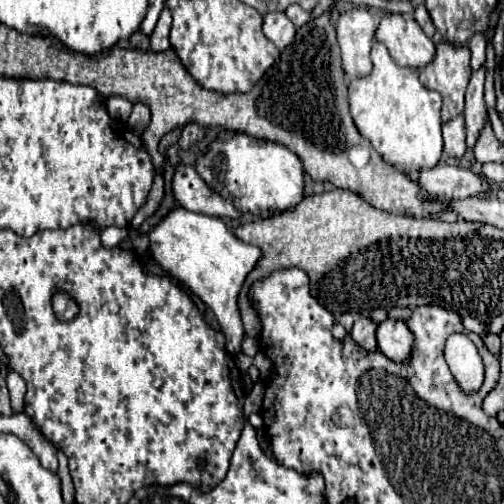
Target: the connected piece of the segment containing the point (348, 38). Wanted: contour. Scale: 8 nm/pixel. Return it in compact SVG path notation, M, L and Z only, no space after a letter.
M351 8L339 14L335 22L337 42L341 48L343 70L347 78L367 76L371 72L371 40L375 34L375 20L367 8Z

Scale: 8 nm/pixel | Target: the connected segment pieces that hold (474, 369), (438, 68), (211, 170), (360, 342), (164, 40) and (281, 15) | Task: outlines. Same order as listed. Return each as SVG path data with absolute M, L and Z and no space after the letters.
M451 334L445 344L445 362L465 394L475 394L483 384L483 362L475 344L465 334Z
M445 40L437 42L435 58L419 68L419 80L425 88L437 90L443 96L441 120L447 122L463 112L465 106L465 88L469 84L471 66L469 66L469 46L457 46Z
M233 132L215 140L209 152L197 160L195 168L217 194L233 200L237 210L257 218L271 218L275 214L293 210L305 198L305 172L301 160L281 144L257 140L241 132Z
M359 318L355 324L353 324L353 328L351 328L351 338L353 338L353 342L359 346L359 348L363 348L363 350L367 350L367 352L375 352L377 350L377 340L375 340L375 322L371 322L371 320L367 320L367 318Z
M163 8L159 22L157 22L157 28L153 30L153 36L151 36L151 50L165 52L171 48L169 30L171 30L171 12L169 12L169 8Z
M269 12L269 14L265 14L263 32L279 50L285 50L295 38L295 26L285 16L285 12Z

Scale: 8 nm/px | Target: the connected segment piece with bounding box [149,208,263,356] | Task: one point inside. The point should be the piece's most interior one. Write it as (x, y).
(200, 251)

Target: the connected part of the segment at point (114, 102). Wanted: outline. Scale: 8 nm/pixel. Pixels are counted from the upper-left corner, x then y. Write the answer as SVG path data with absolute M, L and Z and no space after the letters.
M109 96L107 98L107 112L113 118L127 120L129 114L131 114L131 108L133 108L133 104L127 98L123 98L123 96Z

